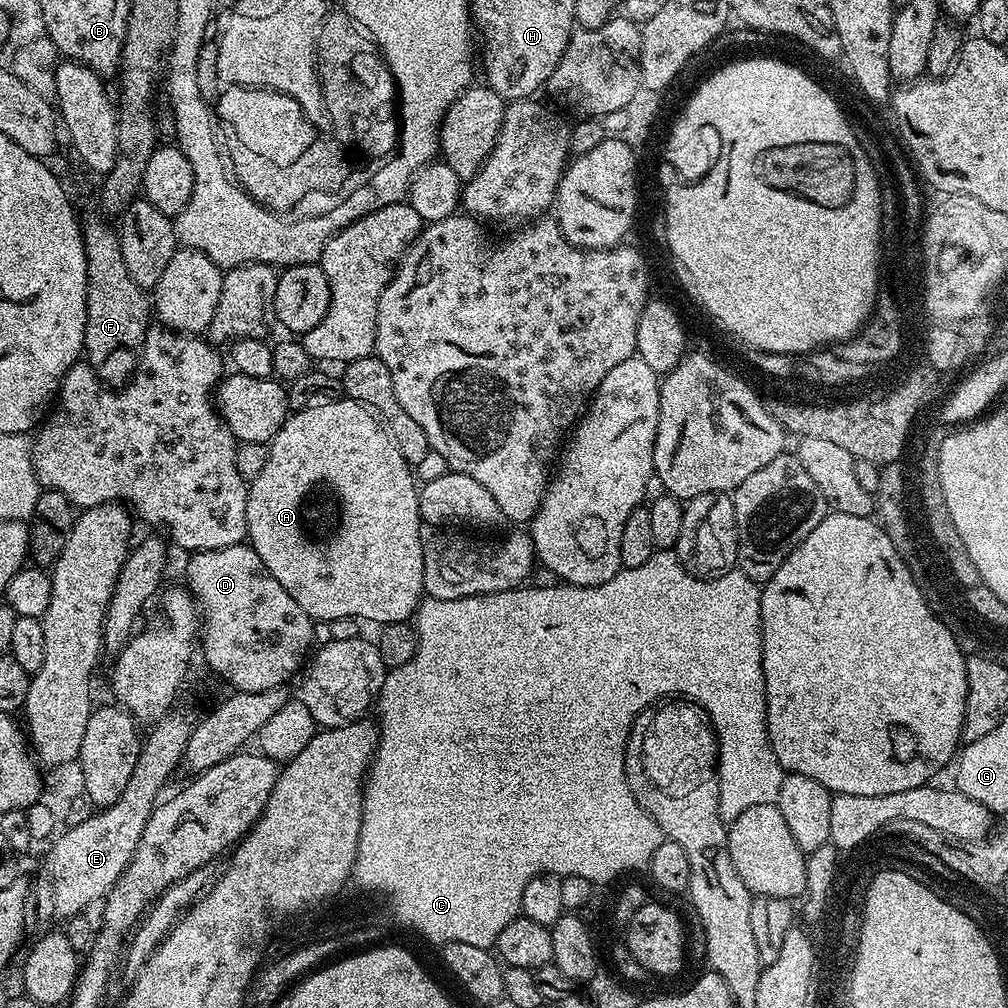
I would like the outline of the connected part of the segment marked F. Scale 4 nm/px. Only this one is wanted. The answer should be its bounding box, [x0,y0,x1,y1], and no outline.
[82,219,154,386]

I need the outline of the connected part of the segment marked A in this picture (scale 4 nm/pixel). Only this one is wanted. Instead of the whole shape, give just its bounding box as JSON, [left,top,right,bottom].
[246,398,425,626]

